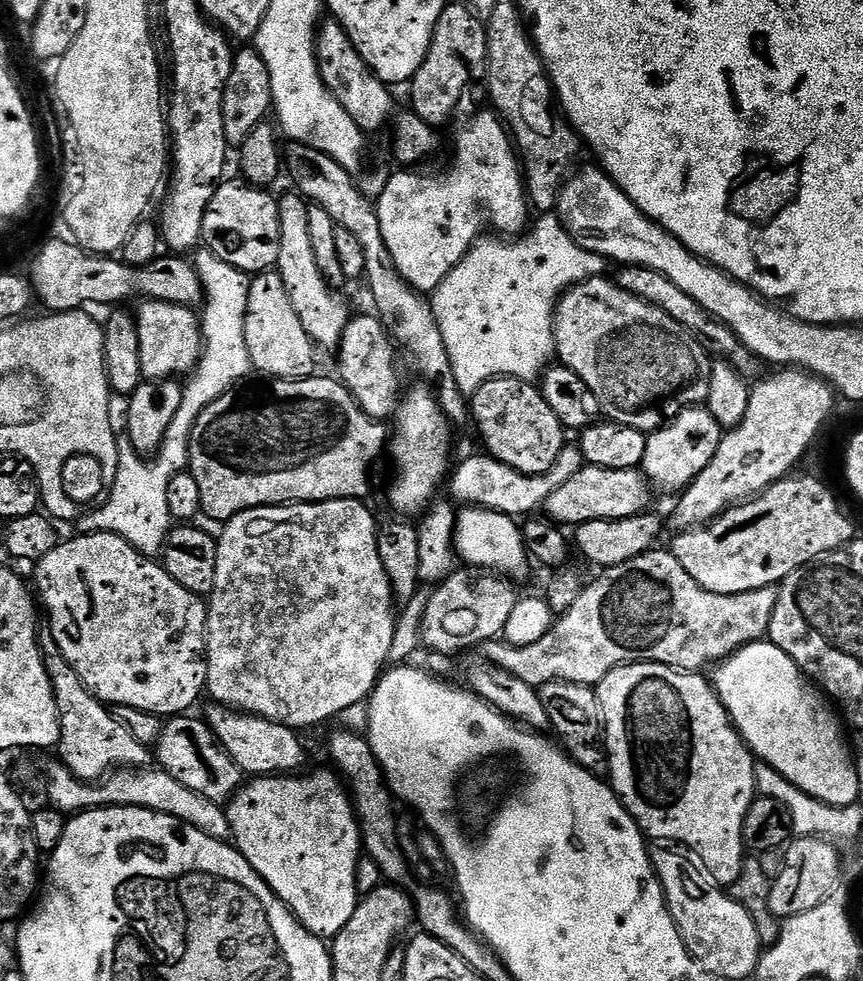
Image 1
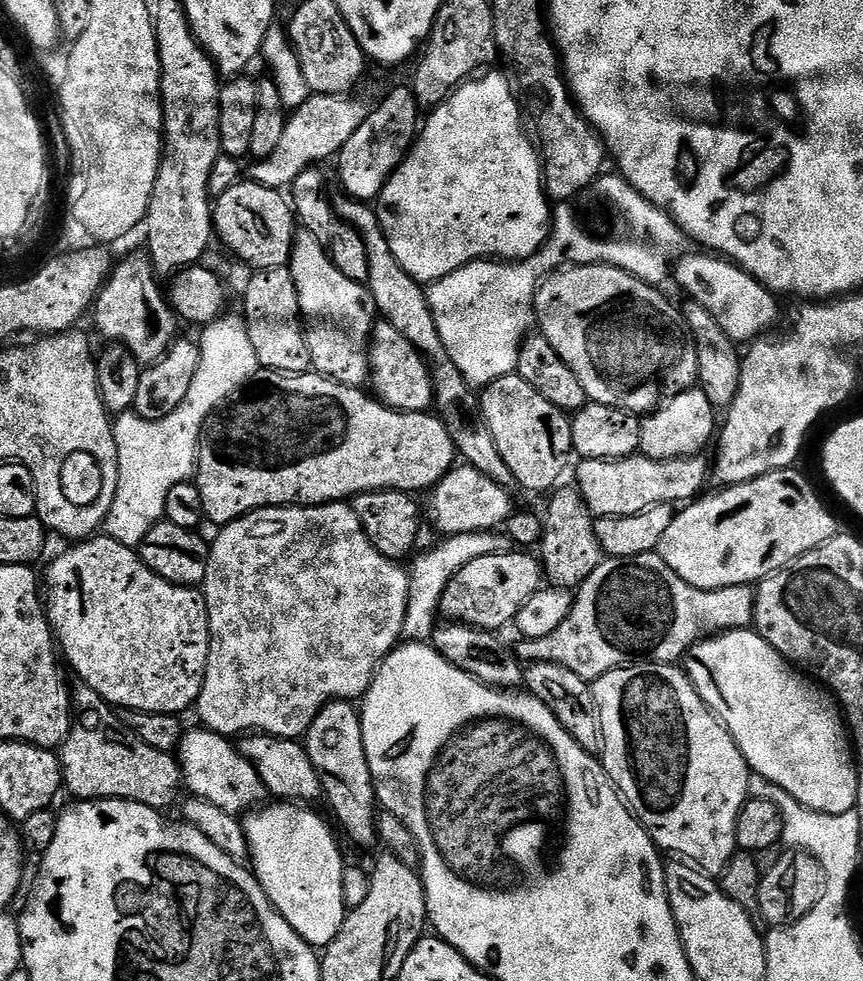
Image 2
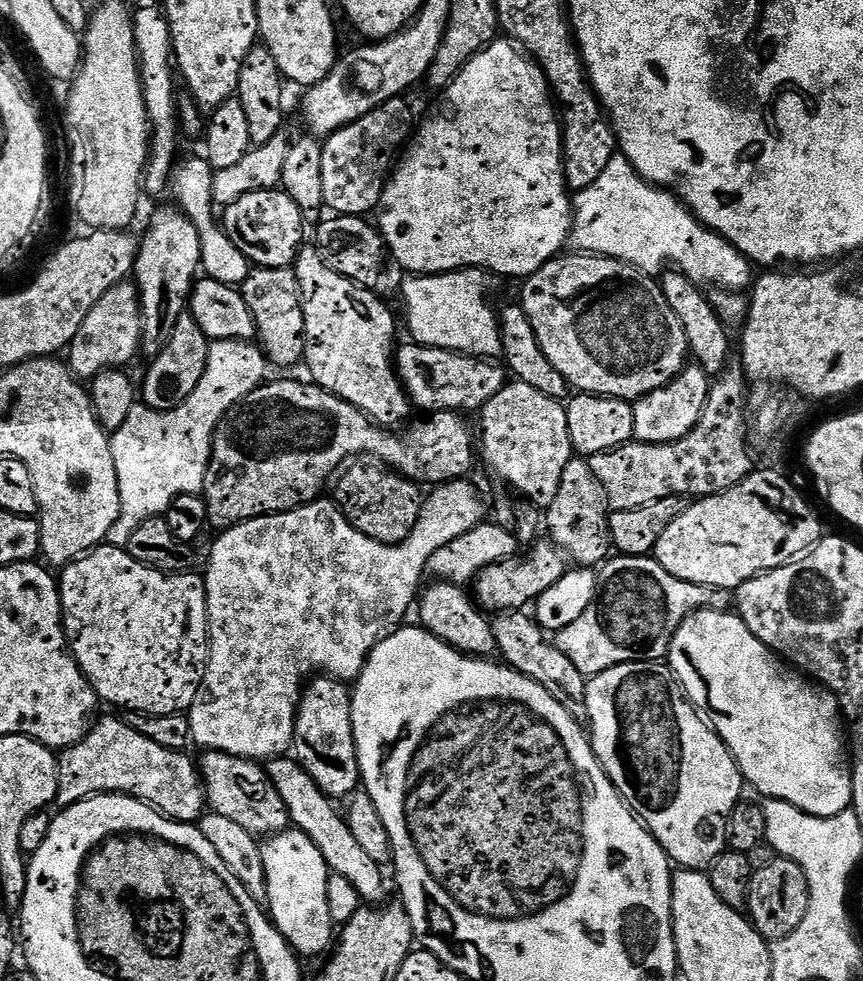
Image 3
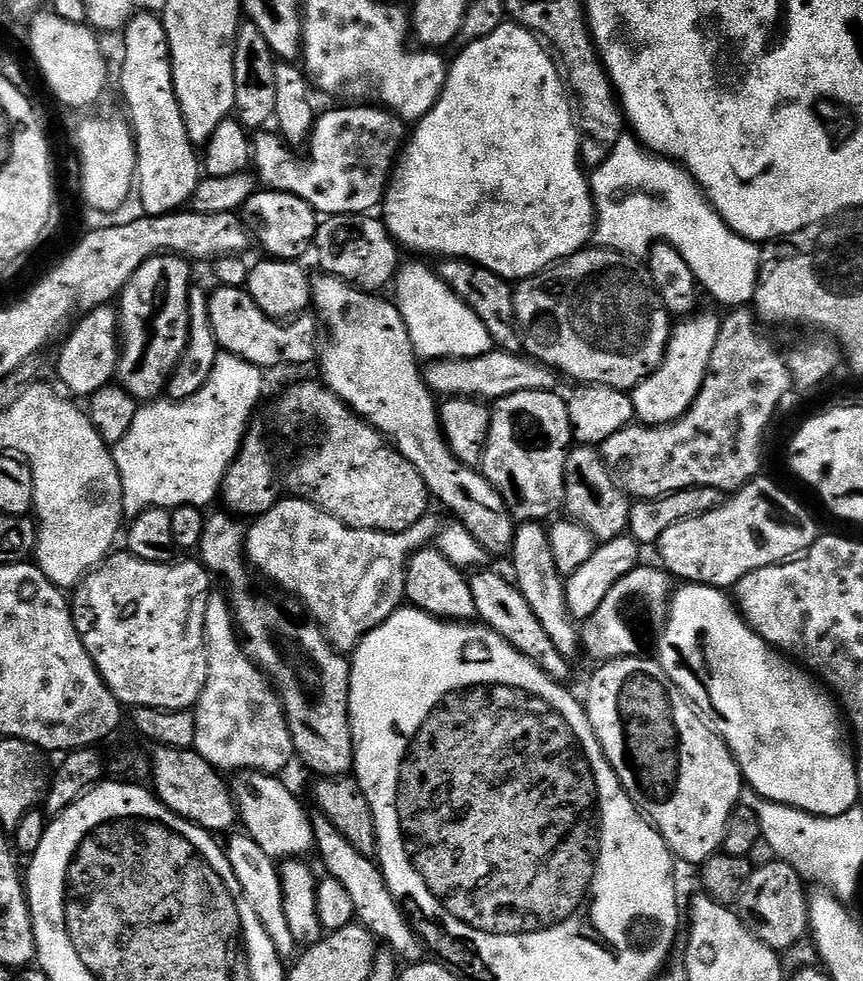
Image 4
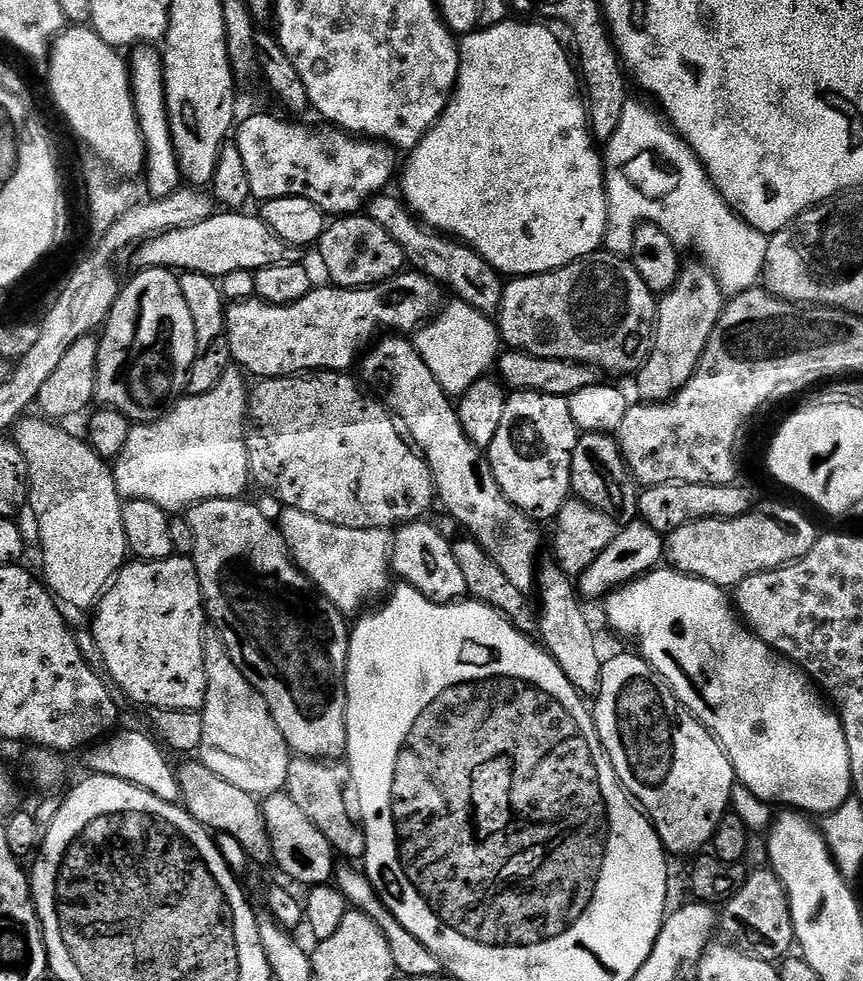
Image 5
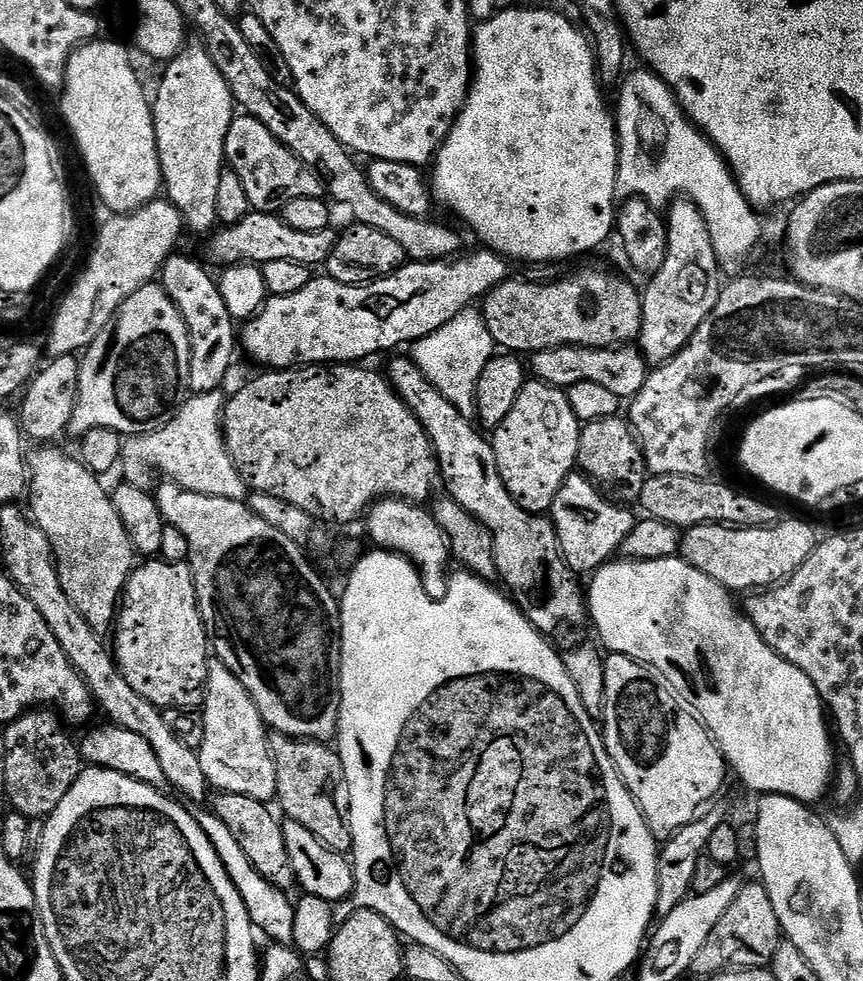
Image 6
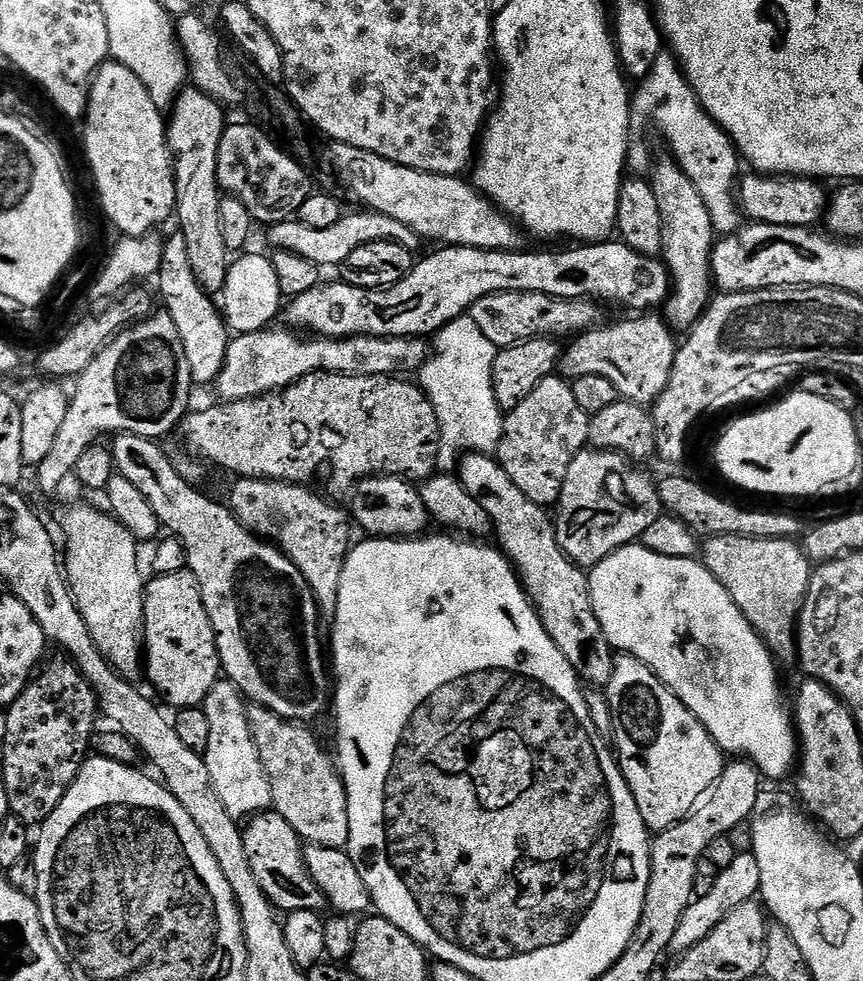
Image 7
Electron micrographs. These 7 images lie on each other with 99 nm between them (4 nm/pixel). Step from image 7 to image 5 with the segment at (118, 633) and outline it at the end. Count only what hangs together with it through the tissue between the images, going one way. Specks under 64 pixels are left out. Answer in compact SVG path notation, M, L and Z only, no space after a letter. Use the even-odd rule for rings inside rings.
M21 419L15 425L14 439L28 467L28 498L30 508L36 511L40 556L44 559L43 583L61 605L95 609L104 589L112 583L130 556L126 530L122 530L124 505L116 488L116 479L112 476L112 468L89 446L87 439L80 437L79 440L47 419L28 419Z

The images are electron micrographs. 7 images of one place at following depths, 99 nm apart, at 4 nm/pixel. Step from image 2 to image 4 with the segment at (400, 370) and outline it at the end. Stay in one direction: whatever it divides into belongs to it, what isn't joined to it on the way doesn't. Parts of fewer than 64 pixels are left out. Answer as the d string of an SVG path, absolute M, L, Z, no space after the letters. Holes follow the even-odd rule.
M493 350L469 360L434 360L423 365L424 380L440 398L470 396L495 402L522 390L551 392L557 387L558 376L547 364L533 362L527 355Z

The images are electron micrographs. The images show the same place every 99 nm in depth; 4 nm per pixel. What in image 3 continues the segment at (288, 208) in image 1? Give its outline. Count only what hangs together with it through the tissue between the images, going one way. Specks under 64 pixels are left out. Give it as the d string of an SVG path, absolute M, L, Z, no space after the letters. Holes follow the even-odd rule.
M315 246L301 247L294 267L300 287L300 301L304 307L303 363L308 364L311 383L350 402L350 406L366 413L373 424L389 430L403 425L403 420L414 412L414 405L404 391L394 367L394 345L397 343L395 314L375 296L377 293L373 289L350 282L350 278L342 278L342 274L330 270Z

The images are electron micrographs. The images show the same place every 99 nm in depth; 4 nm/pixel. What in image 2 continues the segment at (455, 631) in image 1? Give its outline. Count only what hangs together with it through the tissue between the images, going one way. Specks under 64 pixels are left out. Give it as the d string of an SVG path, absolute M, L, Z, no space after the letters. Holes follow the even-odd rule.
M511 550L494 553L492 556L475 558L466 566L462 566L462 570L458 570L458 574L451 578L442 594L439 615L445 621L469 624L471 628L481 628L487 632L496 632L501 630L500 628L506 627L507 624L509 627L515 621L518 610L522 610L522 606L526 606L526 602L530 602L532 595L540 591L542 581L545 579L541 561L533 553L532 557L528 552L531 551Z

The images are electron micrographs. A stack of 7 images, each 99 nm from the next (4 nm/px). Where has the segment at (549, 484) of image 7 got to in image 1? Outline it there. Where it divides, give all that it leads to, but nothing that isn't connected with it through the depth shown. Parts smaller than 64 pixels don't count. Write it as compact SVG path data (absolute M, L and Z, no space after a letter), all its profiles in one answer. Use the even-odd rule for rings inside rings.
M499 376L487 380L470 397L470 416L476 420L479 439L486 447L487 455L500 460L506 466L527 476L546 474L558 454L562 454L566 443L566 429L554 415L554 410L546 406L539 387L527 380L516 380L512 376Z

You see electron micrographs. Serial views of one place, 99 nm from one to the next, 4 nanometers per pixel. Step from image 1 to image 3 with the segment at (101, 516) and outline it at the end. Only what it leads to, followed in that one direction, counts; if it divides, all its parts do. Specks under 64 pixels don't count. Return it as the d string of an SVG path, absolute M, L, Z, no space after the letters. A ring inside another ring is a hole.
M214 340L208 345L206 358L206 374L202 374L202 382L194 386L194 394L169 412L159 412L148 408L143 402L137 402L130 410L126 422L122 422L120 429L111 433L112 453L114 454L114 470L118 474L118 494L120 495L120 509L114 526L110 526L107 543L116 548L127 549L130 538L142 522L155 516L163 516L164 512L182 494L200 496L204 490L204 479L208 463L212 457L212 436L220 420L246 394L265 383L269 375L270 365L267 356L255 343L246 340Z

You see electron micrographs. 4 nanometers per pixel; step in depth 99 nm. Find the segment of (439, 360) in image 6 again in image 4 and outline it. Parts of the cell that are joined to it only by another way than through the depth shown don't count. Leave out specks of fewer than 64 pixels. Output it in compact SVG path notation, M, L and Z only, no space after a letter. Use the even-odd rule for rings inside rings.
M401 263L396 272L395 288L394 303L406 322L406 330L410 330L410 342L417 357L428 362L469 360L493 351L494 345L490 334L486 334L486 326L482 326L482 318L458 298L439 271L432 269L431 272L424 264Z

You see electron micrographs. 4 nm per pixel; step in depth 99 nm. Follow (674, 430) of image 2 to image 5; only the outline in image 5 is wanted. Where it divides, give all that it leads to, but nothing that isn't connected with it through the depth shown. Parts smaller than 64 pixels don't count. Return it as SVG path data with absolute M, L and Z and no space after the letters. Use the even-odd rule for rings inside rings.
M703 262L695 263L685 263L672 290L659 297L652 350L648 354L648 361L634 376L641 401L669 400L686 386L686 382L690 382L706 350L706 342L710 342L710 334L714 326L718 326L718 318L724 312L726 296L721 292L714 274Z

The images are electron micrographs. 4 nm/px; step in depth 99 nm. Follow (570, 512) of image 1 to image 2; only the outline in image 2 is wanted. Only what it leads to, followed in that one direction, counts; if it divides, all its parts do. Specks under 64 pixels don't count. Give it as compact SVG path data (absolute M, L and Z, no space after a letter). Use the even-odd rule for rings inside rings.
M637 454L625 460L580 460L578 487L593 517L633 516L659 504L676 506L697 499L707 489L708 480L710 484L710 464L704 459L699 455L683 460L652 460Z

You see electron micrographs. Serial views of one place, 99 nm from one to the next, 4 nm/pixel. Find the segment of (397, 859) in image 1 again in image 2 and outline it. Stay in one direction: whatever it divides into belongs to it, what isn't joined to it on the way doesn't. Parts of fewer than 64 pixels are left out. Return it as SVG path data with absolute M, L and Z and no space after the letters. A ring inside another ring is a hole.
M333 700L327 704L304 733L302 743L310 762L314 762L323 799L328 799L338 828L340 823L339 831L344 831L360 848L374 847L378 801L370 762L366 762L366 746L362 742L362 722L357 705L347 700Z

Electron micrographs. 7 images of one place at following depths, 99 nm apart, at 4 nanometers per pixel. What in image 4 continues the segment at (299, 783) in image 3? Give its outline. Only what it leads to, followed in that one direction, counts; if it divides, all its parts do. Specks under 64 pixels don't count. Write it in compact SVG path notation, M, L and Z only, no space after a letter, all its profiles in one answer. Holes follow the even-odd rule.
M313 815L311 822L312 833L316 839L315 855L320 855L322 864L326 868L325 873L342 882L342 886L346 886L350 894L350 902L354 902L356 920L368 929L381 945L387 946L393 956L408 964L421 963L426 956L426 945L408 923L400 903L390 894L384 876L380 873L379 863L354 850L354 846L350 846L350 842L340 833L338 826L331 824L326 817Z

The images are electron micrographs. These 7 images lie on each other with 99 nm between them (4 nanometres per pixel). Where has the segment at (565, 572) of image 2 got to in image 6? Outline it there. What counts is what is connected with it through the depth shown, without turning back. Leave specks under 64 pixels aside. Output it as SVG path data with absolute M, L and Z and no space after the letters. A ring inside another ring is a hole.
M611 416L598 422L584 424L578 438L576 463L579 471L587 476L609 500L621 506L632 506L639 501L646 479L644 455L627 419Z

